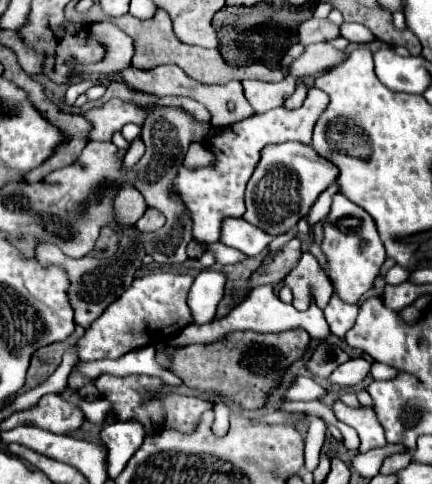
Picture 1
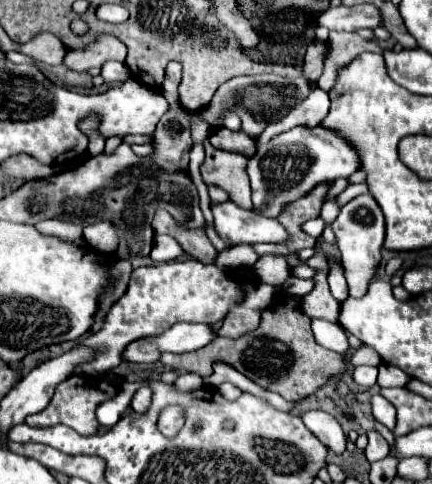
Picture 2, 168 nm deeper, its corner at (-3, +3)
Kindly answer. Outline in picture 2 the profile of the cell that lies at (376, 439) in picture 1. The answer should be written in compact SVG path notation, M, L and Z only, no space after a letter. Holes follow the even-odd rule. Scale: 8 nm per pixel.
M369 431L369 433L367 433L367 439L369 439L369 443L367 443L367 449L365 449L365 457L367 457L371 463L373 463L373 461L379 461L379 459L385 459L385 457L389 455L391 447L389 447L389 443L383 439L383 435Z

